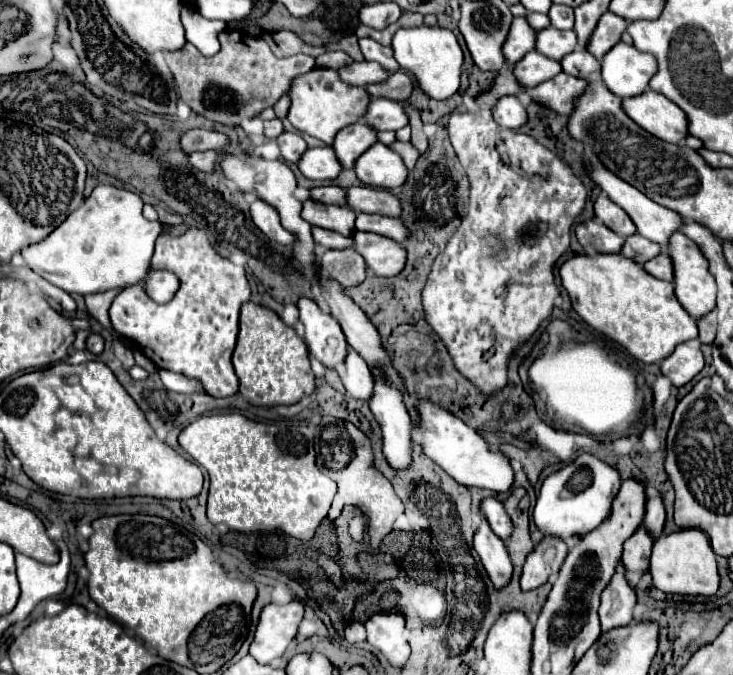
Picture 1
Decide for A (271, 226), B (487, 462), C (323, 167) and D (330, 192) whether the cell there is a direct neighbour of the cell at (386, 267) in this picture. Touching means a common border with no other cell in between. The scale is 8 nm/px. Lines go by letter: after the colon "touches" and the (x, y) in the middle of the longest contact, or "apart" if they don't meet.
A: apart
B: apart
C: apart
D: apart

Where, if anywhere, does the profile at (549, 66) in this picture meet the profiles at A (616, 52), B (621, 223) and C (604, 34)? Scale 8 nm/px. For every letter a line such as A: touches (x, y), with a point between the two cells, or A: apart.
A: apart
B: apart
C: apart

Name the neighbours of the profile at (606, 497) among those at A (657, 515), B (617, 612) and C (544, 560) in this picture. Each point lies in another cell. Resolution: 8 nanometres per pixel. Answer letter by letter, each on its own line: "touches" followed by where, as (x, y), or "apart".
A: apart
B: apart
C: touches (561, 539)

